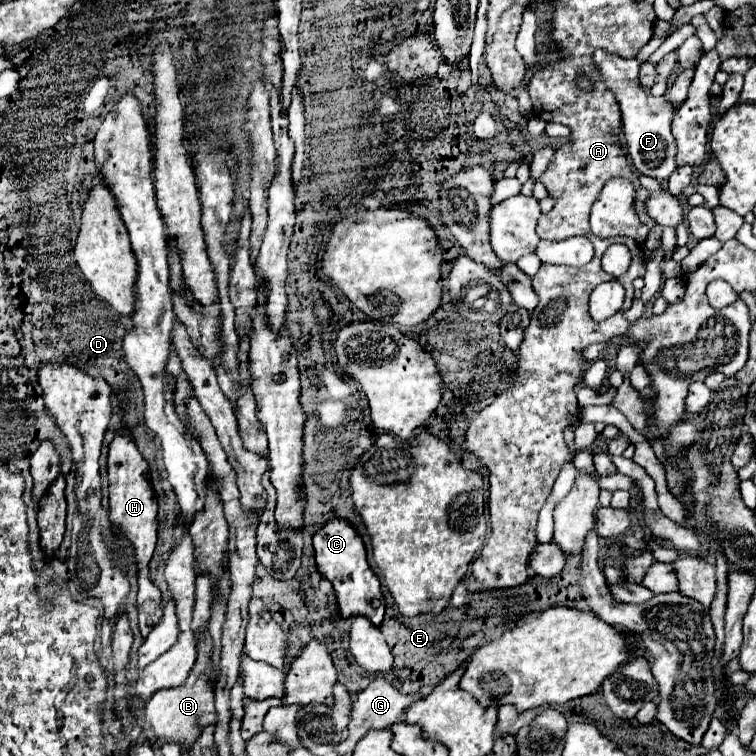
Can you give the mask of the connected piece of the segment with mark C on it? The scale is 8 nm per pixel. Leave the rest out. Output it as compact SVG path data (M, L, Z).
M344 518L328 520L316 534L314 534L314 550L316 550L316 564L324 578L328 578L336 590L340 614L344 618L350 616L366 616L376 626L380 626L384 618L384 596L380 592L380 580L370 570L366 560L366 546L356 532L356 528Z

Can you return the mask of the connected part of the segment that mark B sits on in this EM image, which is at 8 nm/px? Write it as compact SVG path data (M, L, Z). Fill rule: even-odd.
M208 622L204 624L204 642L198 644L198 660L190 670L190 676L176 688L158 690L144 706L144 718L152 724L152 730L158 740L170 742L176 740L182 748L190 748L200 734L200 726L216 722L214 710L214 690L208 690L208 674L212 674L212 666L208 666L208 654L212 654L212 638L208 638Z

